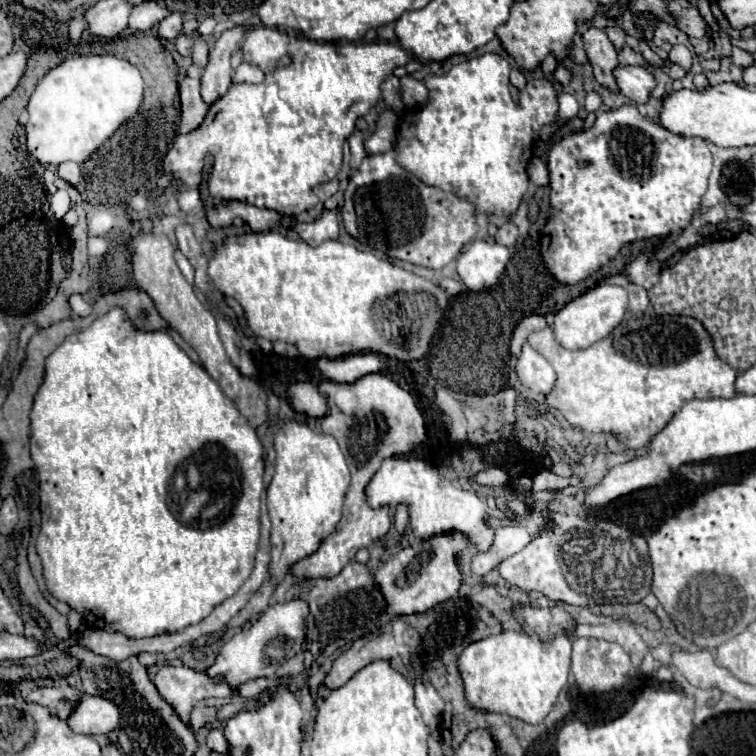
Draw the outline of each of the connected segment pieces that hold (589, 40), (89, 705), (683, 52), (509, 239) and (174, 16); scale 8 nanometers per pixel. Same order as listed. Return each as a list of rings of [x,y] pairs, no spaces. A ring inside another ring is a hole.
[[[590,25],[584,35],[584,51],[594,67],[594,77],[600,85],[608,87],[610,91],[616,91],[616,81],[612,77],[612,71],[618,67],[618,59],[616,59],[616,49],[610,43],[610,39],[606,37],[606,33],[602,29],[596,29],[594,25]]]
[[[88,697],[80,699],[80,705],[68,717],[68,725],[74,733],[82,735],[104,735],[118,727],[118,713],[112,701],[102,697]]]
[[[674,45],[674,47],[670,49],[670,53],[668,53],[668,61],[676,63],[676,65],[680,65],[684,71],[688,71],[690,65],[692,65],[692,53],[690,53],[688,47],[684,47],[684,45]]]
[[[506,221],[500,229],[498,229],[498,233],[496,233],[496,243],[500,243],[500,245],[504,245],[504,247],[512,247],[514,243],[516,243],[516,237],[518,237],[518,227],[512,223],[512,221]]]
[[[174,11],[164,21],[160,21],[158,35],[164,37],[164,39],[174,39],[174,37],[178,37],[180,29],[182,29],[182,13]]]

